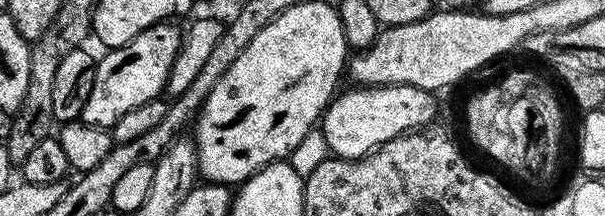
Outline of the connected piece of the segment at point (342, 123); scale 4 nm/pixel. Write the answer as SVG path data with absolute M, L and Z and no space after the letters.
M378 84L353 86L350 92L338 91L329 101L319 127L334 157L343 160L359 160L374 152L379 146L391 142L396 136L416 132L432 125L437 116L437 100L428 88L416 88L410 84Z

